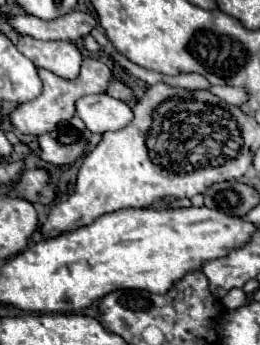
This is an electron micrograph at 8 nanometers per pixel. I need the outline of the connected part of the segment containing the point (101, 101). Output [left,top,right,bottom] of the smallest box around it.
[76,94,134,132]

